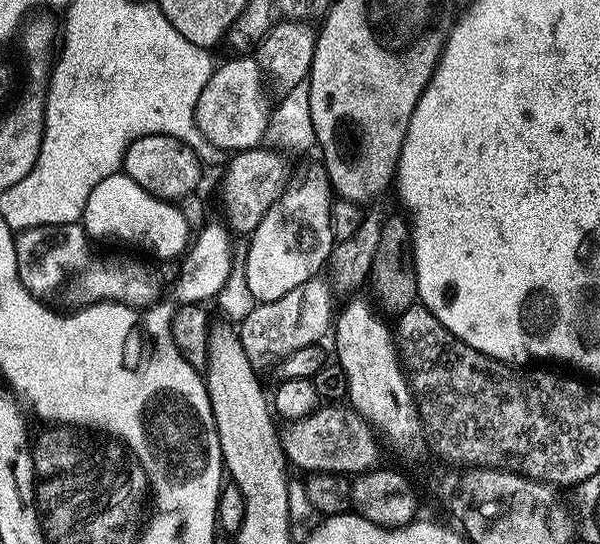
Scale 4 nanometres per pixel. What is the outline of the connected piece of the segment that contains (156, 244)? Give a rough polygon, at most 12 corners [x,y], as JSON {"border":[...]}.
{"border":[[122,171],[90,191],[91,238],[181,256],[192,235],[177,204]]}

